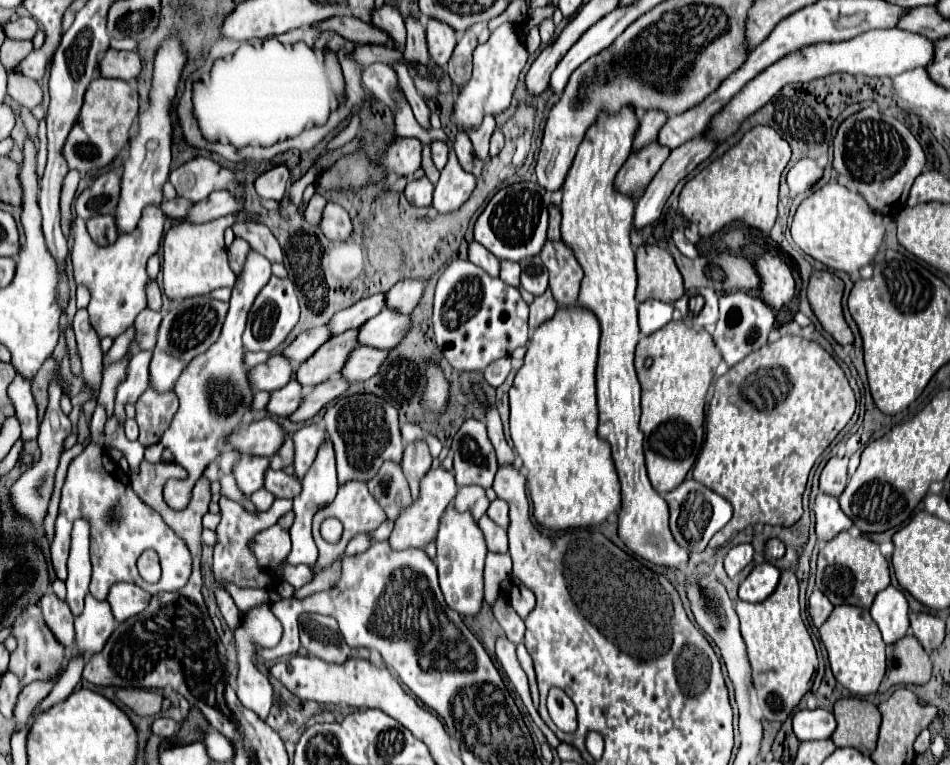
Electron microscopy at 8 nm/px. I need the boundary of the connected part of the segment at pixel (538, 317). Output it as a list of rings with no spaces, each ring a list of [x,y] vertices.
[[[544,292],[542,296],[536,296],[530,304],[530,334],[542,324],[548,322],[554,314],[554,300],[550,292]]]

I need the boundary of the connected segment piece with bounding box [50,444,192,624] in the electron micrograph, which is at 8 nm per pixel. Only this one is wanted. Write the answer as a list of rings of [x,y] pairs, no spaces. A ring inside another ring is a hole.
[[[88,444],[86,450],[80,456],[76,456],[68,466],[68,476],[62,488],[60,512],[56,520],[56,536],[50,548],[56,578],[62,578],[64,582],[66,554],[70,554],[70,530],[74,526],[74,520],[86,518],[86,522],[90,522],[90,560],[94,574],[91,577],[89,591],[94,598],[106,600],[106,594],[110,590],[108,602],[118,624],[146,610],[152,598],[150,594],[174,592],[186,586],[192,572],[192,558],[188,546],[182,542],[182,538],[168,530],[168,526],[162,522],[162,516],[156,510],[150,510],[150,506],[146,506],[146,502],[142,502],[142,498],[138,498],[138,494],[130,490],[128,482],[128,474],[110,458],[110,454],[102,446]],[[144,550],[156,550],[160,556],[162,578],[156,584],[144,582],[138,574],[136,560]]]

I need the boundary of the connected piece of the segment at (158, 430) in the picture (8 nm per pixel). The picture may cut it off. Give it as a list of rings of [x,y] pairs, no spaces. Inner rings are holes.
[[[148,388],[136,402],[136,422],[140,428],[138,442],[142,446],[152,446],[160,442],[164,430],[170,426],[176,412],[178,398],[174,392],[158,394],[152,388]]]

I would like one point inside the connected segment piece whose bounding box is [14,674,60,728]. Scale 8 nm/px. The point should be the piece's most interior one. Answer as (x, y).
(33, 694)

